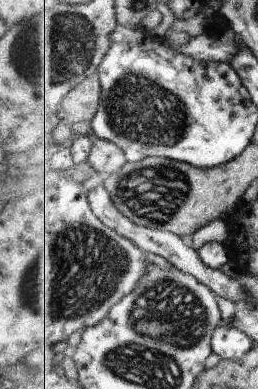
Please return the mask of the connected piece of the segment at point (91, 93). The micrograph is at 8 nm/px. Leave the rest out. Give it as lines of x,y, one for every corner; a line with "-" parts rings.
94,75
77,86
64,100
61,117
65,123
73,125
80,121
93,121
101,108
100,79

